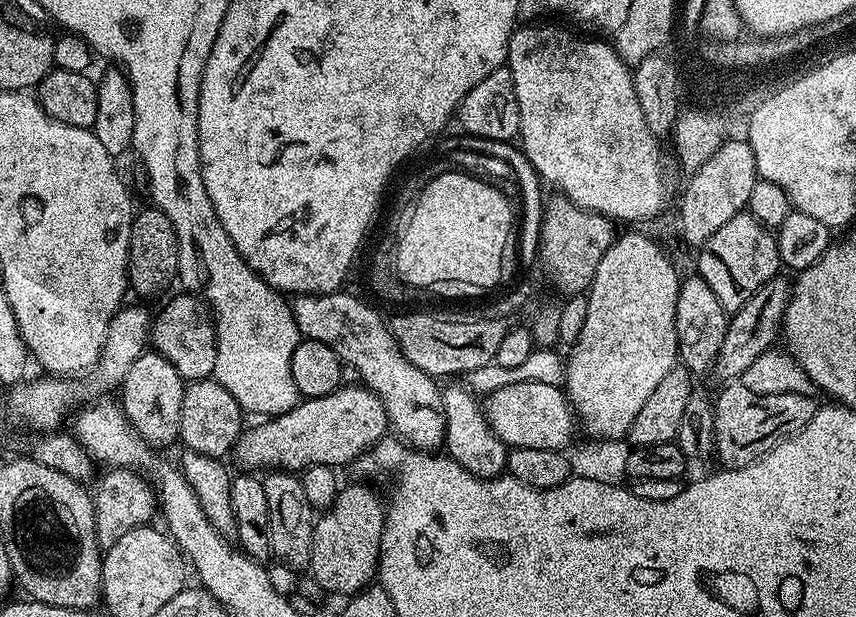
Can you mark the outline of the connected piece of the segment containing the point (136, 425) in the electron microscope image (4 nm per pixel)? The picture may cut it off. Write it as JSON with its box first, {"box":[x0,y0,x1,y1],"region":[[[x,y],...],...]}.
{"box":[118,350,186,450],"region":[[[155,350],[144,351],[134,358],[134,366],[126,370],[126,378],[118,389],[118,403],[130,426],[148,443],[149,448],[161,450],[179,441],[185,387],[186,382],[178,370],[174,370],[174,366],[170,366],[170,362],[166,362],[166,358],[162,358],[162,354]]]}

